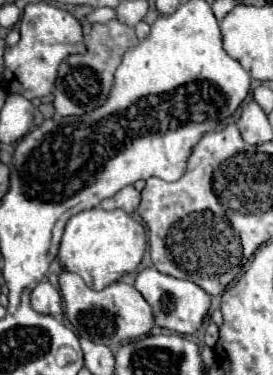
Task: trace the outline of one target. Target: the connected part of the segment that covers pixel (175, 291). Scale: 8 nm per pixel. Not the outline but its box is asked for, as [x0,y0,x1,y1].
[135,267,211,335]

